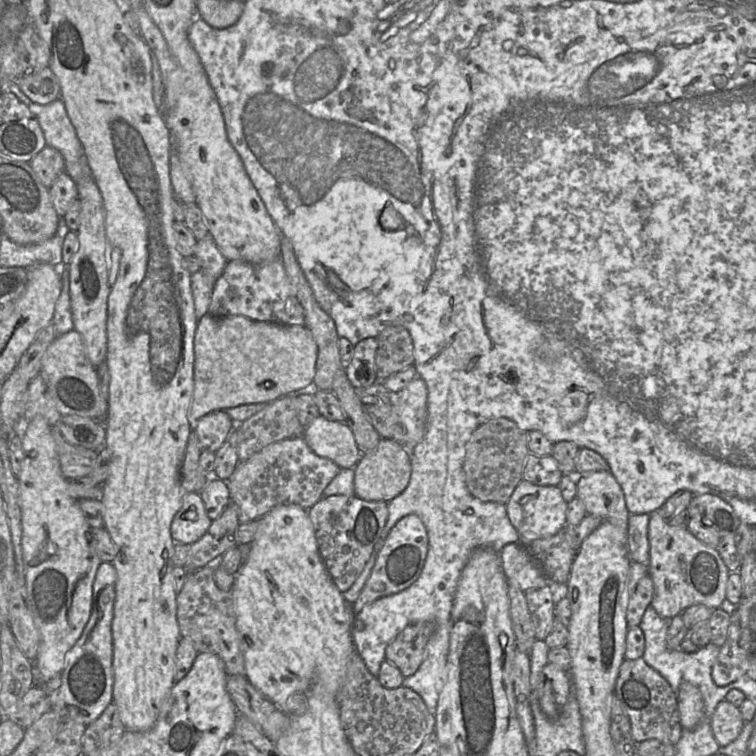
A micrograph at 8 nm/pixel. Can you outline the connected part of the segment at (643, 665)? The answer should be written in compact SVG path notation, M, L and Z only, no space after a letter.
M642 658L623 661L616 679L614 695L630 720L631 735L637 743L657 739L668 745L677 744L682 726L676 693L666 679Z

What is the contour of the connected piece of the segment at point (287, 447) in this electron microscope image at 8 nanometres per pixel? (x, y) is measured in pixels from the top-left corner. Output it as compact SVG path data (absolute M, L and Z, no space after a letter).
M303 437L287 438L264 447L249 459L239 462L228 481L231 502L238 507L239 523L260 519L279 505L295 504L306 510L321 498L328 484L339 474L340 468L330 459L316 455L307 445Z

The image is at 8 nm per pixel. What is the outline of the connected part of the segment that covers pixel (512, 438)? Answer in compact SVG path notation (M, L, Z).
M493 418L479 425L466 443L463 461L465 482L471 495L481 501L505 505L523 480L523 469L529 453L528 434L513 420Z

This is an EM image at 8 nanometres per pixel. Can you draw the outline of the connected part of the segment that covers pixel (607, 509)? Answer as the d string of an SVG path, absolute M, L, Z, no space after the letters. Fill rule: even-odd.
M596 471L576 474L577 497L583 502L587 514L607 520L627 530L630 512L627 509L624 493L616 478L610 471Z

